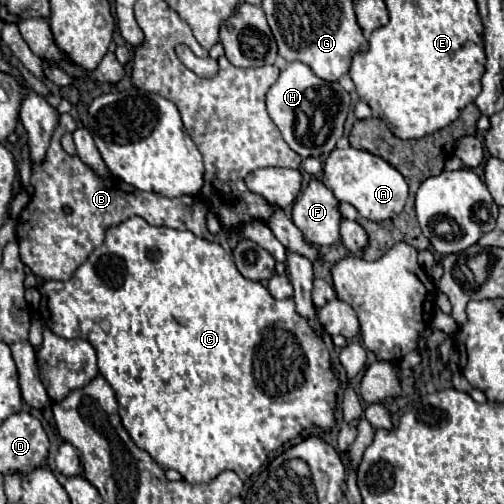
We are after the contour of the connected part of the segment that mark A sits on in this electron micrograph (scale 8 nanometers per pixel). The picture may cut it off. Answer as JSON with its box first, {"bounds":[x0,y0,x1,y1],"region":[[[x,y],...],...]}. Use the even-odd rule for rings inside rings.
{"bounds":[324,148,408,222],"region":[[[336,148],[324,162],[324,184],[334,192],[338,200],[350,202],[358,214],[366,220],[380,222],[388,220],[402,212],[408,198],[408,184],[402,174],[384,162],[380,156],[374,156],[366,150],[356,148]]]}

